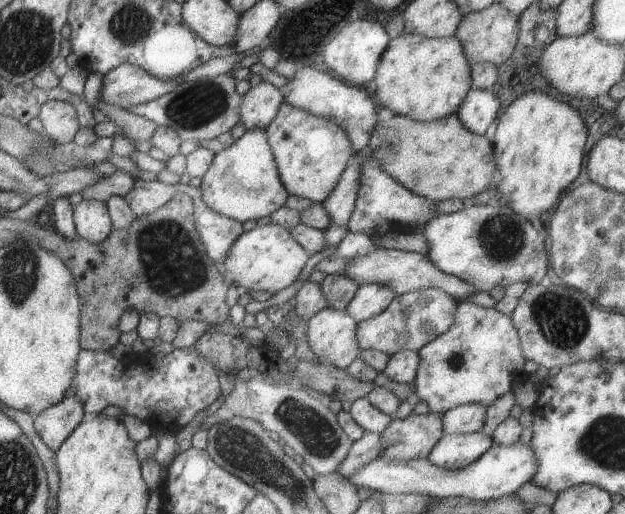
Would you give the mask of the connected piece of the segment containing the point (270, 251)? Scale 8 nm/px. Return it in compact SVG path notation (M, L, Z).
M271 223L266 226L257 225L239 237L222 264L229 276L225 280L240 291L271 291L274 294L300 278L309 258L305 248L293 239L287 228Z

